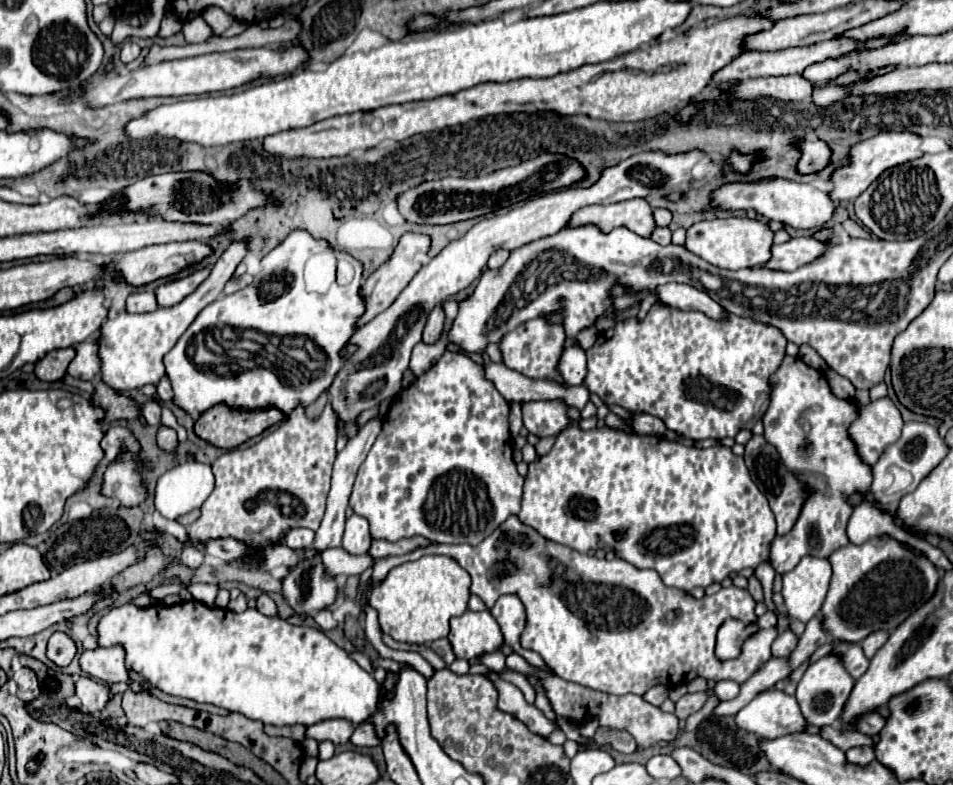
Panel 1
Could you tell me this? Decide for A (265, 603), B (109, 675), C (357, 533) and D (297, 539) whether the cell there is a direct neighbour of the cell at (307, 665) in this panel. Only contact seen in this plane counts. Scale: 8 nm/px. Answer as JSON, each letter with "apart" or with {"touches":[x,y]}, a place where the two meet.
{"A":{"touches":[264,614]},"B":{"touches":[124,651]},"C":"apart","D":"apart"}

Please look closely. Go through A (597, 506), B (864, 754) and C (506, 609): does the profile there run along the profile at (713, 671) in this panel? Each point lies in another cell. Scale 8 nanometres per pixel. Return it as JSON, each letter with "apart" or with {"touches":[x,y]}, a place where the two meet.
{"A":{"touches":[655,572]},"B":"apart","C":{"touches":[524,611]}}

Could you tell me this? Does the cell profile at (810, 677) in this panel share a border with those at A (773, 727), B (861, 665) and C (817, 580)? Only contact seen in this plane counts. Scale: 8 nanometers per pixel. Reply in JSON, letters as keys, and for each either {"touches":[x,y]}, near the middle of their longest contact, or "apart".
{"A":{"touches":[799,707]},"B":{"touches":[844,664]},"C":"apart"}

